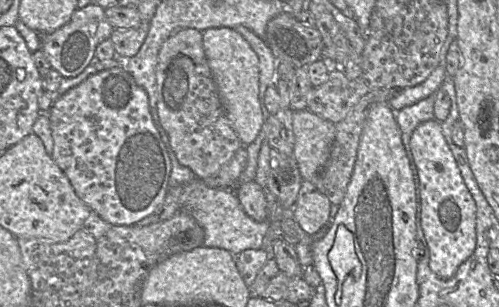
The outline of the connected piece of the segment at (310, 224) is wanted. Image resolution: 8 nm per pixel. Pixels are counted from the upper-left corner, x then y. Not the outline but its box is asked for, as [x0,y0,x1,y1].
[293,190,331,235]

